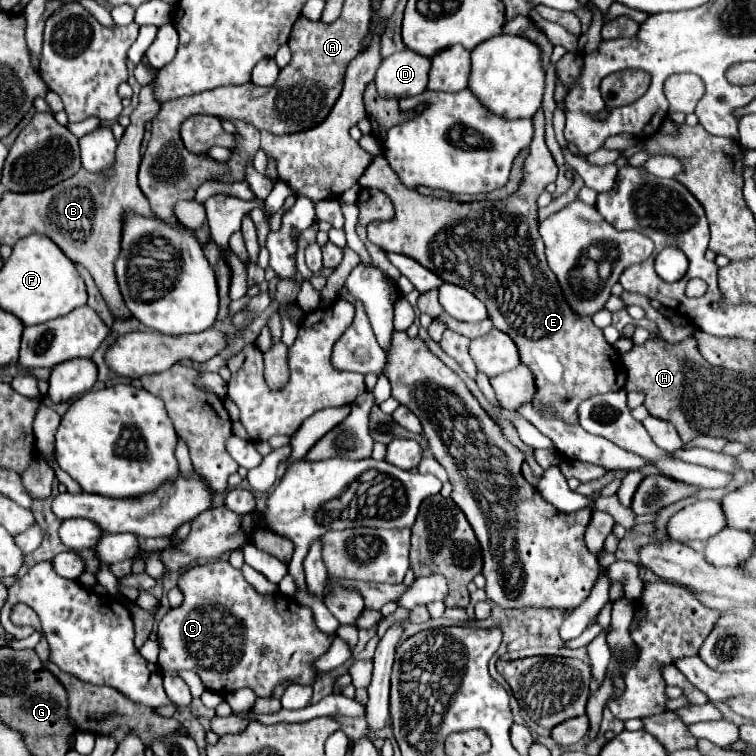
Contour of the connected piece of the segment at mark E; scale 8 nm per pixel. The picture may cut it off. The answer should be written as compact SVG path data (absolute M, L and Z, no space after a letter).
M538 110L536 116L534 116L534 138L532 138L532 144L530 144L530 156L528 156L528 160L526 160L526 164L524 164L524 182L522 182L524 186L520 186L518 192L512 194L512 196L508 196L506 200L496 200L496 202L482 200L482 202L466 202L466 204L462 204L462 202L454 202L454 200L438 200L438 198L422 196L422 194L418 194L416 190L410 190L410 188L406 188L406 186L400 184L400 180L394 176L392 168L388 166L388 162L386 162L386 158L384 158L384 154L382 154L380 142L378 142L374 136L362 136L360 146L362 146L364 150L368 150L368 154L372 154L372 162L370 162L368 170L360 176L360 186L362 188L378 189L382 190L382 192L386 192L386 194L390 196L394 208L396 208L396 218L394 218L392 222L372 222L372 224L368 226L368 240L370 240L372 244L380 246L384 252L396 252L396 254L410 256L410 258L414 258L418 264L422 264L424 268L428 268L430 272L434 272L436 276L440 276L444 282L464 286L468 292L476 294L476 296L486 304L488 316L490 316L490 320L494 322L494 328L500 330L500 332L504 332L504 334L508 334L508 336L516 342L516 348L520 350L520 362L532 370L534 382L536 382L536 398L534 398L536 404L548 404L548 402L550 402L552 406L556 406L556 408L554 408L554 410L556 410L556 412L554 412L556 416L560 416L560 418L562 418L564 422L568 422L568 424L578 424L576 408L578 408L578 404L580 404L582 400L588 400L588 398L594 396L594 394L602 394L602 392L612 392L612 390L624 388L624 384L626 384L626 372L624 372L624 364L622 364L622 360L620 360L620 354L604 340L602 330L596 328L596 326L592 324L590 318L580 318L580 314L576 314L576 312L568 306L568 302L564 302L564 294L562 294L562 290L560 290L560 284L556 282L556 276L552 274L550 266L546 264L544 244L542 244L542 238L540 238L540 232L538 232L538 204L536 204L536 200L538 200L538 196L546 190L546 186L548 186L550 182L556 180L556 176L558 176L558 166L556 166L556 162L554 162L550 150L548 150L546 144L544 144L544 114L542 114L542 110Z

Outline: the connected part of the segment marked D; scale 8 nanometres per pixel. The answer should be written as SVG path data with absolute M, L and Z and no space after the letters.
M412 50L396 52L384 58L376 72L376 88L384 98L416 96L426 90L430 58Z

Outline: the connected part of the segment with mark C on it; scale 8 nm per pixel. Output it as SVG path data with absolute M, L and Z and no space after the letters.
M214 560L190 568L180 576L178 586L184 592L184 602L178 608L168 610L158 624L158 666L162 670L192 670L208 690L218 694L250 688L256 696L270 696L272 688L284 680L292 680L294 684L312 684L316 680L310 664L330 648L334 638L316 630L310 608L300 606L294 598L286 600L282 594L258 594L244 580L242 572L232 568L226 560Z

